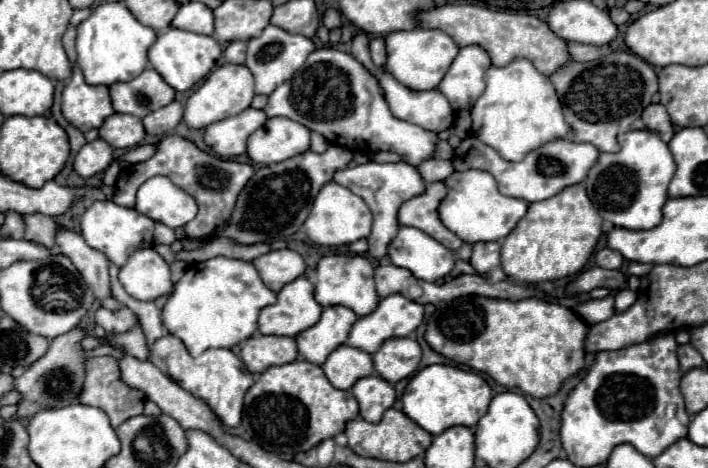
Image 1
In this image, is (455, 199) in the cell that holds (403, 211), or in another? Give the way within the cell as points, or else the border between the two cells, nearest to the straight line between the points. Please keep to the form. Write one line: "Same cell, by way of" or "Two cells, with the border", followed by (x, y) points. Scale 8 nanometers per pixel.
Two cells, with the border (444, 181), (447, 194), (438, 206), (438, 214), (442, 224), (448, 230), (454, 232), (456, 236), (459, 236), (463, 242)

